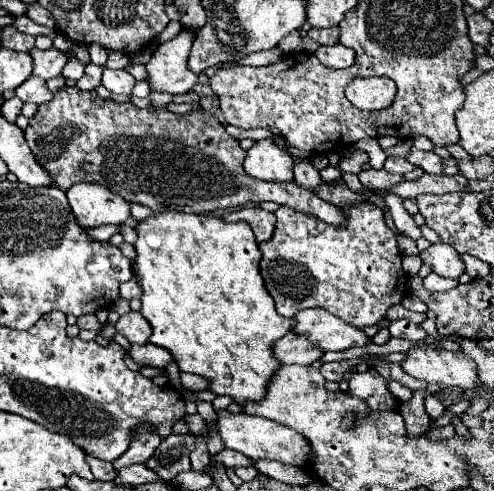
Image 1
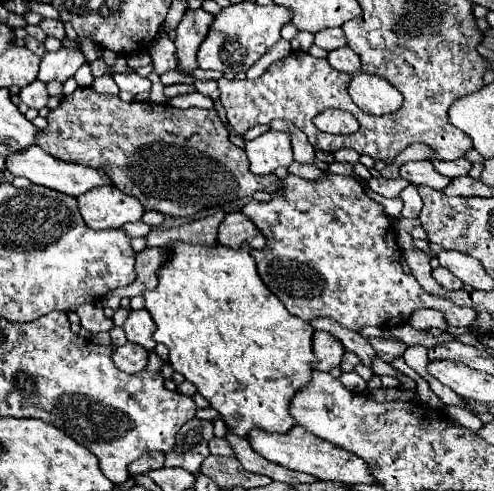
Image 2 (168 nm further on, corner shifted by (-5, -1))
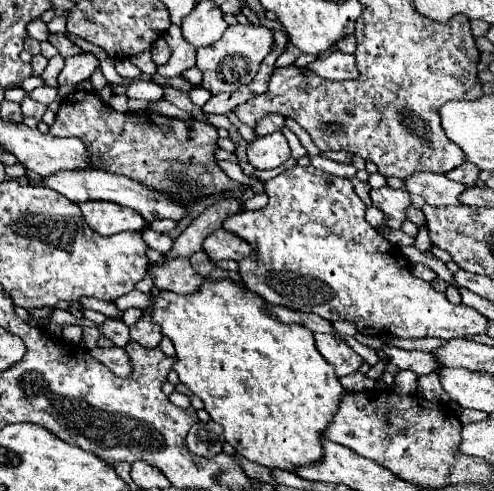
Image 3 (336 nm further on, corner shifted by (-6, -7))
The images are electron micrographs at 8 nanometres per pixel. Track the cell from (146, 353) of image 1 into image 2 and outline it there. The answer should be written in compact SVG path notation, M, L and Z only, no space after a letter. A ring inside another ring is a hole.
M126 342L124 346L116 348L116 352L112 354L112 360L118 366L118 370L122 370L126 374L136 374L136 372L142 372L146 368L148 352L138 344Z

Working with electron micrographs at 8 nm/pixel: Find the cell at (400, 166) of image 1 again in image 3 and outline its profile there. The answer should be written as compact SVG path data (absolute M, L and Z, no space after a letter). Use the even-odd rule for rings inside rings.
M417 172L405 180L411 194L419 194L427 204L433 206L461 206L459 194L467 188L465 184L449 180L445 174Z

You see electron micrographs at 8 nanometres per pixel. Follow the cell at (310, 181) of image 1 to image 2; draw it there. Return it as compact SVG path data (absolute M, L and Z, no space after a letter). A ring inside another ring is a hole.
M274 120L270 124L270 128L290 134L290 142L292 142L292 150L294 150L294 160L296 162L300 162L300 164L314 164L314 160L316 160L314 148L310 146L306 136L294 124L290 124L286 120Z

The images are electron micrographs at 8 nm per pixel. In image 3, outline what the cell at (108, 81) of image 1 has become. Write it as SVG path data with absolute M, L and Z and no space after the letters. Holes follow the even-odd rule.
M135 80L131 86L127 86L129 98L137 98L137 100L145 100L145 102L157 102L159 98L163 98L163 92L165 90L151 80Z

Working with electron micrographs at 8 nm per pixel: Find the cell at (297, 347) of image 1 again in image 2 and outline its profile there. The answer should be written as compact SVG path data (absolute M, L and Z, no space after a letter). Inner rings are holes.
M322 330L314 332L312 350L314 350L314 356L316 356L314 368L324 370L324 372L328 372L332 366L338 366L340 360L342 360L342 354L344 354L342 344L332 334L322 332Z

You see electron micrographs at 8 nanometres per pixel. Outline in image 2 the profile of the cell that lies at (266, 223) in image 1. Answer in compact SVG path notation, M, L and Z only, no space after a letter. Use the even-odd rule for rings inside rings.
M232 212L222 220L216 240L230 248L240 248L242 244L250 244L252 248L266 246L264 234L242 212Z

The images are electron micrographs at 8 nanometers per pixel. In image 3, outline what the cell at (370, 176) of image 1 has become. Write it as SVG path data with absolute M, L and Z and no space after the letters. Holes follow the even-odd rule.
M383 186L379 190L371 190L371 200L377 210L387 214L387 226L391 230L401 228L405 220L405 208L411 204L405 190L393 190L389 186Z

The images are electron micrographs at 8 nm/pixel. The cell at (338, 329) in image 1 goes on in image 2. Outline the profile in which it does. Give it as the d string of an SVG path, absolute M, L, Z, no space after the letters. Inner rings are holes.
M368 338L370 346L378 352L378 356L384 360L384 362L390 362L392 358L396 356L402 356L404 350L408 348L406 344L402 342L392 342L392 340L384 340L384 338Z

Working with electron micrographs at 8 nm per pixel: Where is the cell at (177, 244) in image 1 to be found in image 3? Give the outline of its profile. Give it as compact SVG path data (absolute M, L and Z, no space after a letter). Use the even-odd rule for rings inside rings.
M205 280L201 290L197 294L191 296L183 296L183 294L175 294L175 292L157 292L157 296L153 298L153 318L155 324L161 326L163 336L171 338L175 352L177 352L177 362L173 366L173 370L179 374L179 380L197 396L203 400L205 410L209 412L209 416L213 418L213 422L223 426L223 434L225 440L247 460L263 464L267 468L279 468L279 470L287 470L287 472L295 472L301 466L307 464L315 464L323 458L323 440L325 440L325 428L329 426L329 422L333 420L341 398L345 394L345 388L341 386L341 382L335 376L335 370L331 368L331 364L327 364L327 360L323 360L323 356L317 352L315 342L313 342L313 332L309 328L303 328L299 324L281 324L277 320L271 318L271 314L267 314L265 310L265 300L255 296L255 292L247 292L243 286L239 284L231 284L231 280Z

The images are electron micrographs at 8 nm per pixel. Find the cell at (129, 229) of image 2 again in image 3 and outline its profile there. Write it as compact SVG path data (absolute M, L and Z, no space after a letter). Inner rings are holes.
M145 230L145 232L141 232L141 236L143 236L143 240L149 244L149 248L153 248L153 250L165 254L165 256L171 252L173 240L171 240L167 234L159 234L159 232L155 232L155 230Z

